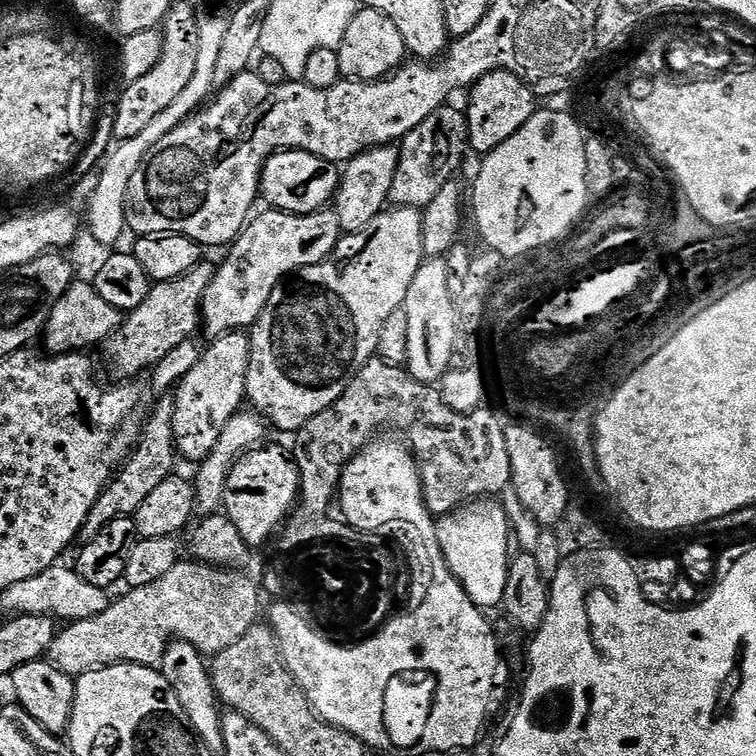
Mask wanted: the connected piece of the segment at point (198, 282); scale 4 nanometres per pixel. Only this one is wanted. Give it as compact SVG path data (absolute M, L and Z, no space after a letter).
M202 262L194 266L194 270L186 270L182 278L153 283L146 302L127 313L114 334L110 334L102 345L104 360L116 378L128 378L124 376L136 376L144 371L147 373L158 362L162 362L162 358L166 358L174 346L182 346L184 340L197 335L202 324L204 295L206 290L210 290L216 270L215 263Z

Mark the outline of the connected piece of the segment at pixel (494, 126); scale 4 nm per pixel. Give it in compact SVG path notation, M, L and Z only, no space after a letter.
M503 70L491 72L477 80L467 96L468 146L473 153L487 154L502 146L506 138L518 134L518 130L522 130L522 126L526 126L526 122L530 122L532 115L538 111L536 93L523 80Z

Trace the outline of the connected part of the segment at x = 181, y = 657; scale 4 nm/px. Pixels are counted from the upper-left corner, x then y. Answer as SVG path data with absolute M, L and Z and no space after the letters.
M177 638L164 651L164 657L159 662L158 671L166 678L166 682L170 682L170 690L174 690L174 694L178 694L178 702L182 702L182 710L186 710L188 727L196 733L196 737L212 753L223 753L222 705L220 697L214 690L212 674L204 653L199 652L190 642Z

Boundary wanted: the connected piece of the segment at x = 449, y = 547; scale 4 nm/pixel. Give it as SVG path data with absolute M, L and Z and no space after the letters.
M481 498L447 512L436 520L436 537L449 570L466 590L470 602L474 602L482 610L499 609L506 594L506 574L510 559L510 525L501 501L496 498Z

